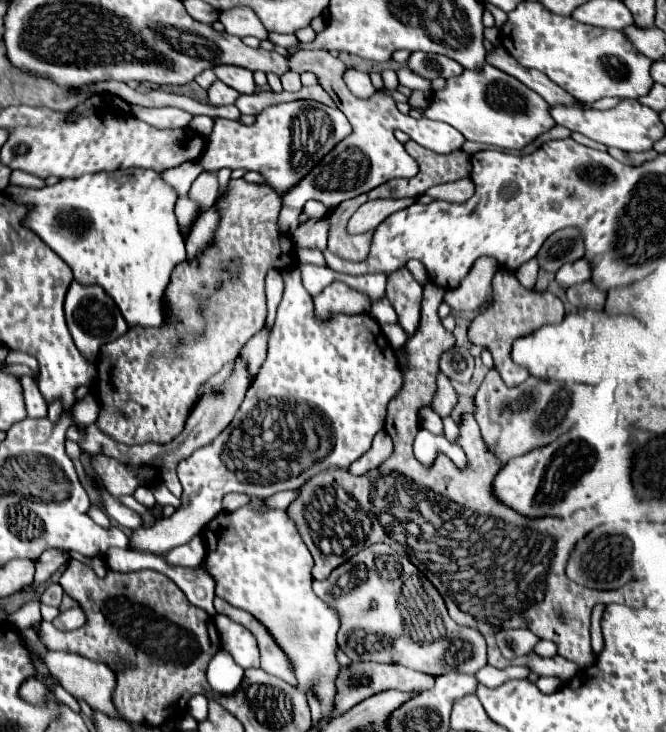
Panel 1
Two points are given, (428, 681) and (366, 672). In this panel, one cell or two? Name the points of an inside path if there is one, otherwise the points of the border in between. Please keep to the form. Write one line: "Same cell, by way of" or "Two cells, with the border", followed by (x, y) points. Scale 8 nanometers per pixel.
Same cell, by way of (377, 672)

